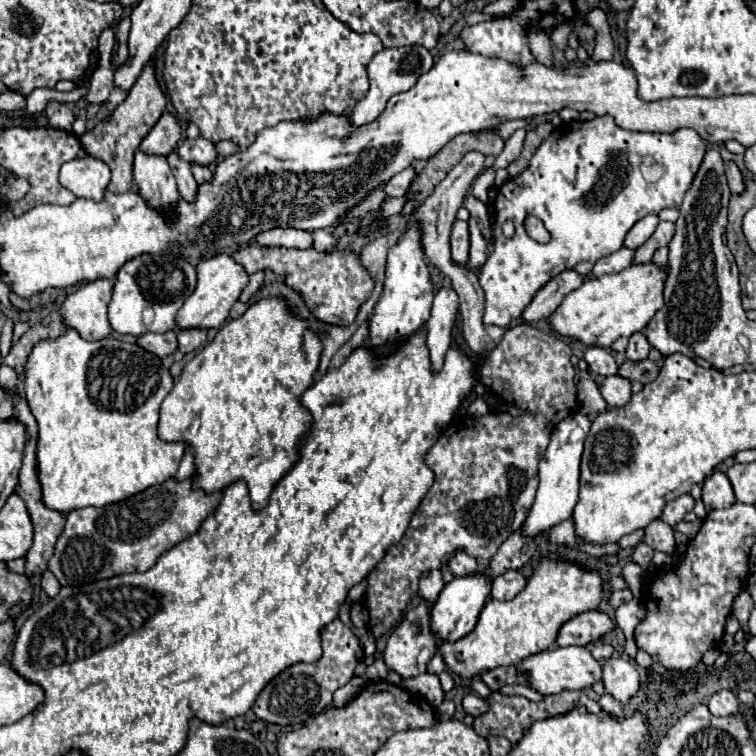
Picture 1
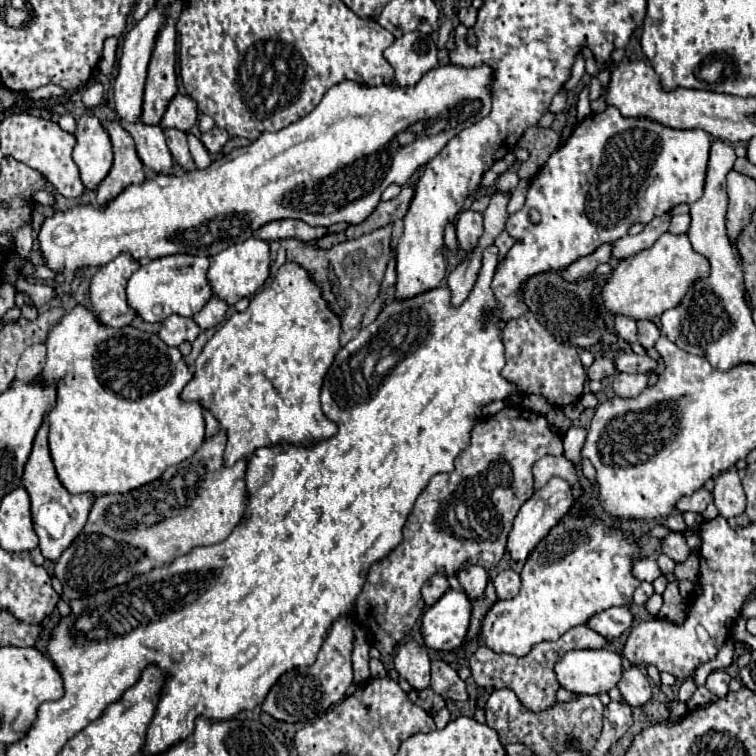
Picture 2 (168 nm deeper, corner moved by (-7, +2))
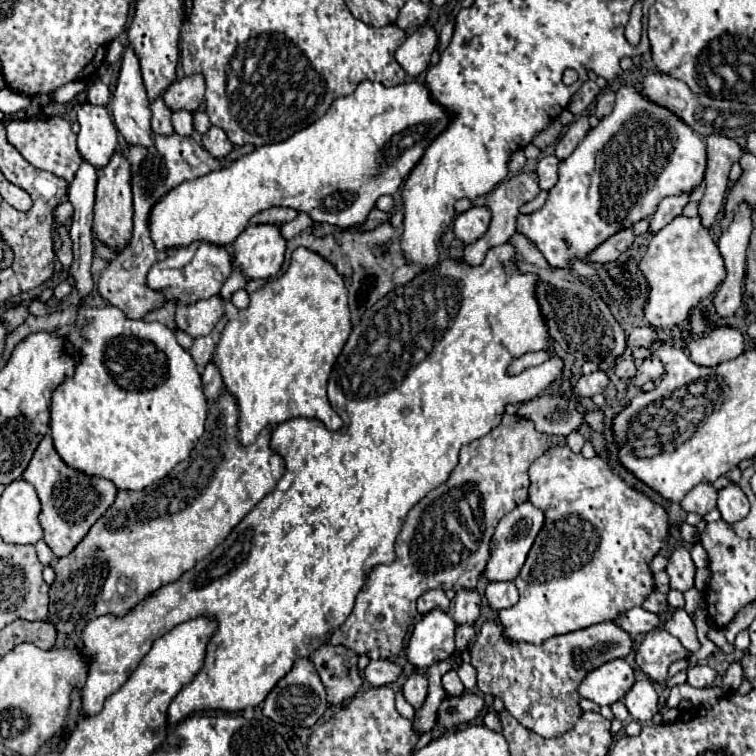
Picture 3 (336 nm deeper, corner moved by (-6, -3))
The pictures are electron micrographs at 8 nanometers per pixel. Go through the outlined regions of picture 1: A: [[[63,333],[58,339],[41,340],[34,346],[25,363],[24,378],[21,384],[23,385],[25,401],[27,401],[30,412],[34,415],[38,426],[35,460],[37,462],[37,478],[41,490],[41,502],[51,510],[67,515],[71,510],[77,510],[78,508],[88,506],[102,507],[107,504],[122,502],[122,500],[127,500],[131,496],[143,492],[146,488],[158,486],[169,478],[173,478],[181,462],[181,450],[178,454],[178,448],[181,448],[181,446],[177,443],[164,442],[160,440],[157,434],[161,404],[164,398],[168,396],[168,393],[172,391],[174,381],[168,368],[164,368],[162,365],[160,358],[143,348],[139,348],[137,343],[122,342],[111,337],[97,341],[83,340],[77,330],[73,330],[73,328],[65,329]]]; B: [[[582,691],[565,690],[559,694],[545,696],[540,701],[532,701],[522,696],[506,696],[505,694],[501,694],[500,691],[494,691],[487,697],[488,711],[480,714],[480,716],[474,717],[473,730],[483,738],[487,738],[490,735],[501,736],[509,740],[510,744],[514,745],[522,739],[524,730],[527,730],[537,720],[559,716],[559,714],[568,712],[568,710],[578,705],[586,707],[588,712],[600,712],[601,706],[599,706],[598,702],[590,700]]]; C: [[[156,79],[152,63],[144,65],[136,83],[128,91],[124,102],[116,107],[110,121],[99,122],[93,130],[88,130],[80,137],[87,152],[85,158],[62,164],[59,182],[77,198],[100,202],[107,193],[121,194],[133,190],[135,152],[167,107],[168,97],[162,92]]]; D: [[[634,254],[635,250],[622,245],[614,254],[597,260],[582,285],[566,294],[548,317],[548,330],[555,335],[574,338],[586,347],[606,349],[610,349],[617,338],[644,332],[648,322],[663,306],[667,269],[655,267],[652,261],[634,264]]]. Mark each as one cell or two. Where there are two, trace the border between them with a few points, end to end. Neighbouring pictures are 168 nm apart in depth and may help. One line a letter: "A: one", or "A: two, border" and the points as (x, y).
A: one
B: one
C: two, border (87, 155), (100, 159), (110, 170), (110, 178), (106, 188), (107, 192)
D: two, border (633, 263), (615, 273), (605, 273), (597, 278), (585, 279)

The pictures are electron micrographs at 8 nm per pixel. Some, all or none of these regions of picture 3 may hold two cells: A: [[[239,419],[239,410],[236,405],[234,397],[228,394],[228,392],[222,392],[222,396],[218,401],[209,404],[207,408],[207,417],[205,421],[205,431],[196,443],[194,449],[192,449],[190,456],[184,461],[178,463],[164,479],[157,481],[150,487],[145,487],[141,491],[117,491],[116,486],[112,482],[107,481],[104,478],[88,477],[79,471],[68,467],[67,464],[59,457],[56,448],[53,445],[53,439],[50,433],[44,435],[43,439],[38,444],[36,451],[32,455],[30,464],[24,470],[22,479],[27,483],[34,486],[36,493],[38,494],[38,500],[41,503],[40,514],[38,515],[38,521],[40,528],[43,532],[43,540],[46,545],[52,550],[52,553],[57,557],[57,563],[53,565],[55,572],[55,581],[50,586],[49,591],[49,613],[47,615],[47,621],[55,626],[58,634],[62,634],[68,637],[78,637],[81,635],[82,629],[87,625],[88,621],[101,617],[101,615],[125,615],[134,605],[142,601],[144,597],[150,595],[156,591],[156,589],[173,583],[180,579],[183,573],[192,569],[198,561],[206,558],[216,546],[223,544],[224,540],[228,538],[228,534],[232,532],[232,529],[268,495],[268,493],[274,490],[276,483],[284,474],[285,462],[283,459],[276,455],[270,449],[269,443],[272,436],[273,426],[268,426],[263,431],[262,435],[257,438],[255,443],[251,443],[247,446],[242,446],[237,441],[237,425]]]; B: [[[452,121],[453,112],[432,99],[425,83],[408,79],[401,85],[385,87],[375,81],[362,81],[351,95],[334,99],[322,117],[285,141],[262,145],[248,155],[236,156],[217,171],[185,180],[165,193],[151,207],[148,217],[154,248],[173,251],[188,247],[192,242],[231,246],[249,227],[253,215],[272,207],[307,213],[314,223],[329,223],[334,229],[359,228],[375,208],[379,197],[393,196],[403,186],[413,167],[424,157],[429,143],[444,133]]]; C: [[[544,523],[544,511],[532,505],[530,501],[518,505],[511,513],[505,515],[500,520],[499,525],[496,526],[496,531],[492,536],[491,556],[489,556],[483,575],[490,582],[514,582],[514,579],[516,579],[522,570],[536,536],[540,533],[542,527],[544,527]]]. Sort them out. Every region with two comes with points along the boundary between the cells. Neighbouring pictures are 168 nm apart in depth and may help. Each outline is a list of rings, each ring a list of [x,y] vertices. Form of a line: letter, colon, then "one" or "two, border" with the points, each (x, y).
A: two, border (118, 491), (110, 506), (91, 525), (71, 551), (57, 559)
B: one
C: one

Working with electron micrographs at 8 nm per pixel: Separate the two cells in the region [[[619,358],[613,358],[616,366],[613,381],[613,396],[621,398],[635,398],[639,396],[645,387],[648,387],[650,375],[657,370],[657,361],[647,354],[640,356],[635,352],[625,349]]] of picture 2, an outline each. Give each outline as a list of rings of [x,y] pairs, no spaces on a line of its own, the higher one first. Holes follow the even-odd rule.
[[[625,349],[626,352],[623,352],[619,358],[613,358],[613,361],[616,366],[616,371],[618,373],[631,373],[631,374],[640,374],[645,372],[654,372],[657,370],[657,361],[653,360],[647,354],[640,356],[635,354],[635,352]]]
[[[652,371],[640,373],[640,374],[631,374],[631,373],[615,373],[615,376],[611,378],[610,382],[613,381],[613,396],[621,398],[635,398],[639,396],[645,387],[648,387],[648,380]]]

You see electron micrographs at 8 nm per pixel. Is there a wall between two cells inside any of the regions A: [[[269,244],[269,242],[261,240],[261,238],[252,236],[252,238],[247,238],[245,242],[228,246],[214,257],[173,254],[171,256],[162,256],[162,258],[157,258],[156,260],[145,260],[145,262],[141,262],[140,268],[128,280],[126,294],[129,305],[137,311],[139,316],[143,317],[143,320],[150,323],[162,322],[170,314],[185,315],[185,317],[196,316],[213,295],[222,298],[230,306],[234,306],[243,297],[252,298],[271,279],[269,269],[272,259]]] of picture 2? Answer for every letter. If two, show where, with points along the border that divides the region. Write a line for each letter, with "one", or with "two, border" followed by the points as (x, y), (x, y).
A: two, border (212, 257), (207, 270), (207, 281), (214, 294)

